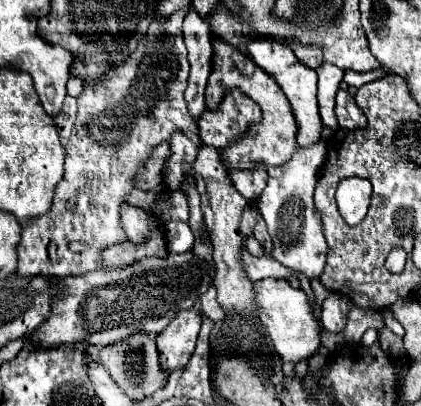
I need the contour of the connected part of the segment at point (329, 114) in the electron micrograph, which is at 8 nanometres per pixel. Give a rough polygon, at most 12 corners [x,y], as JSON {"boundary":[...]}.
{"boundary":[[332,63],[318,69],[318,103],[324,125],[338,129],[334,95],[344,71]]}

